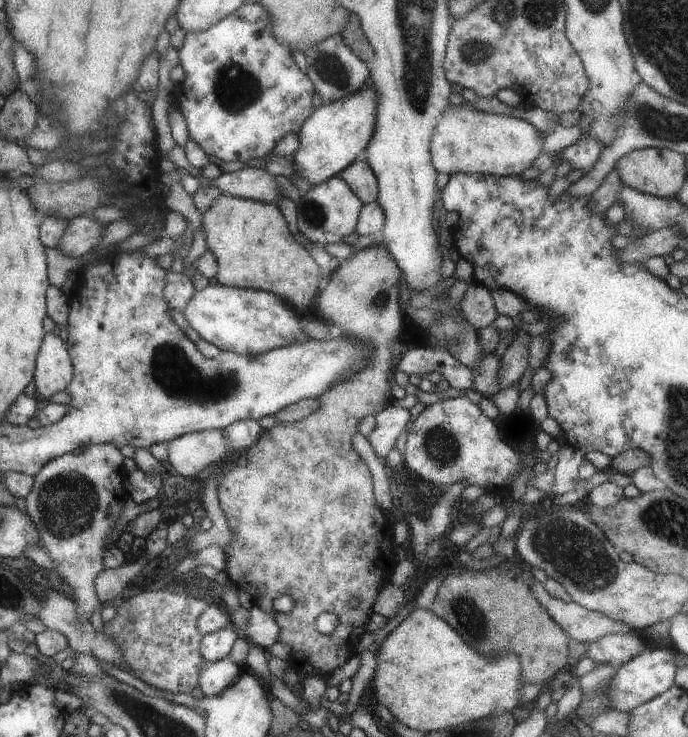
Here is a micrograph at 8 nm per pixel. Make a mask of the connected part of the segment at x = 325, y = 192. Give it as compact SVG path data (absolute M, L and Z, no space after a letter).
M337 176L316 184L294 204L298 231L306 236L307 241L321 246L329 243L338 244L343 236L353 232L359 209L362 207L362 202Z

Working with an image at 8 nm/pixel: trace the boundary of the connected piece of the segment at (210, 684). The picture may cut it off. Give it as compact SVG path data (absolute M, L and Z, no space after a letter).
M227 656L207 664L198 674L198 685L205 697L215 696L239 676L236 664Z

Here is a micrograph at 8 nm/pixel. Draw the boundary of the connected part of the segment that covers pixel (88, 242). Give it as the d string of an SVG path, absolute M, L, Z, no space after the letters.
M90 213L71 217L55 248L73 258L83 256L96 248L105 226L107 224L102 225Z

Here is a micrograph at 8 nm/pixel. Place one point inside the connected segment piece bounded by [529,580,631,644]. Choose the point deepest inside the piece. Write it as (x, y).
(578, 623)

